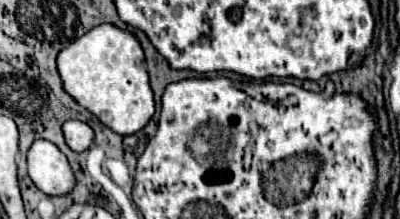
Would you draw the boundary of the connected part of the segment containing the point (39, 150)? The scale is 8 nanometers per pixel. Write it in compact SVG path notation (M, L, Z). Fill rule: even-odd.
M36 139L28 149L28 177L46 195L66 195L74 189L68 159L46 139Z

